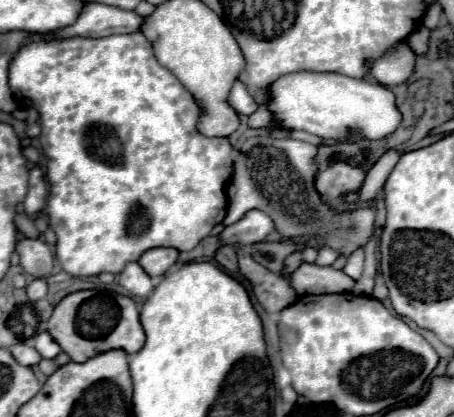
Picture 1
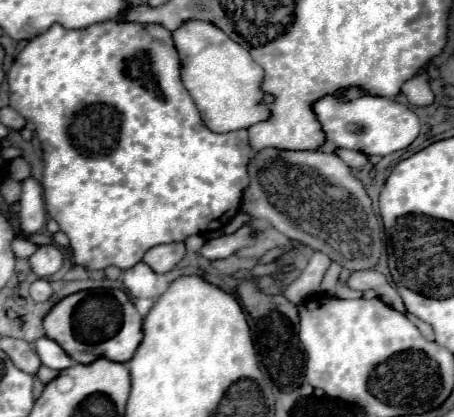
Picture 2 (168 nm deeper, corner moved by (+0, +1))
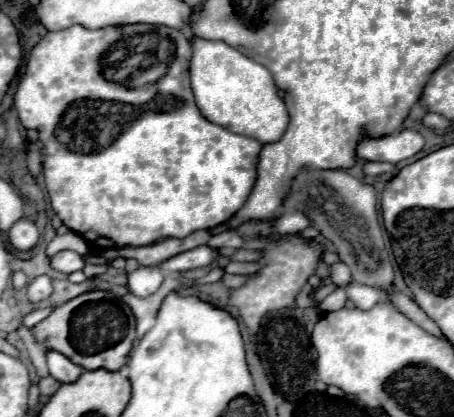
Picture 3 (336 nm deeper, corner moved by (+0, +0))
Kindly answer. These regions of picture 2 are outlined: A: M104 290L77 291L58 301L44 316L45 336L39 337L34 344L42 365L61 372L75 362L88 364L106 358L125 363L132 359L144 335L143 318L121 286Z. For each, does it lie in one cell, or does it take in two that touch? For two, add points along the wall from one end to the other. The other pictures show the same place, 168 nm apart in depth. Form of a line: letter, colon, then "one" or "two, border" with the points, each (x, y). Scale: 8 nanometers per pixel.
A: two, border (45, 336), (51, 338), (74, 362)

